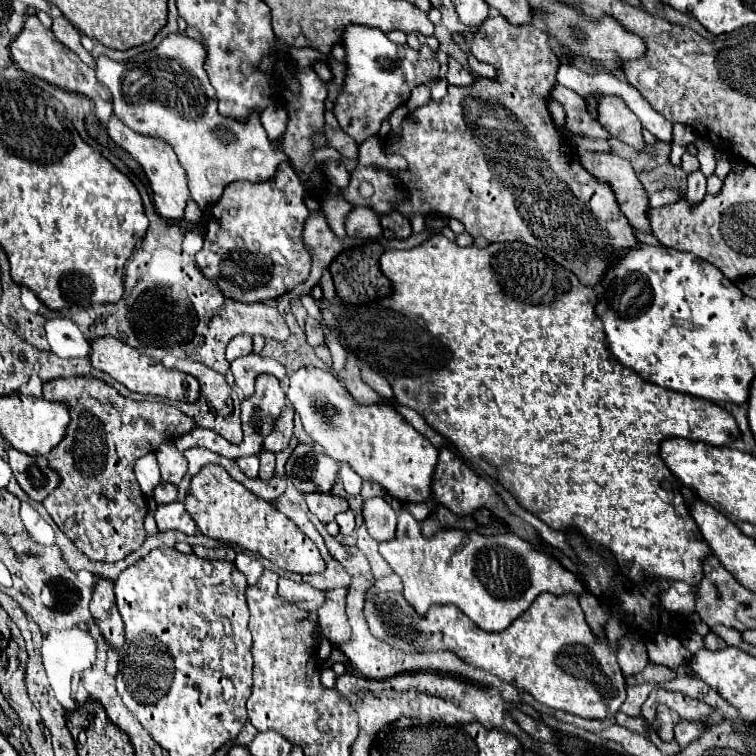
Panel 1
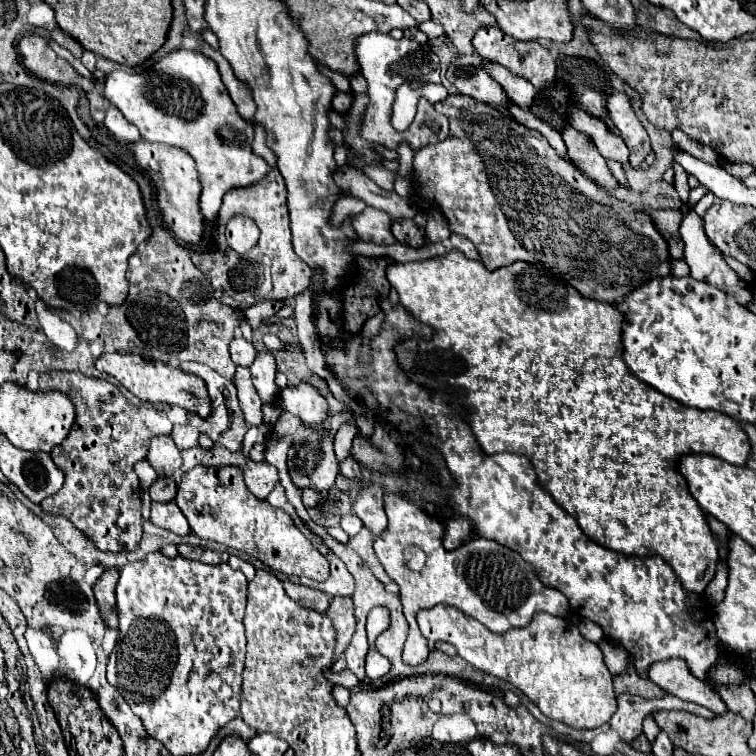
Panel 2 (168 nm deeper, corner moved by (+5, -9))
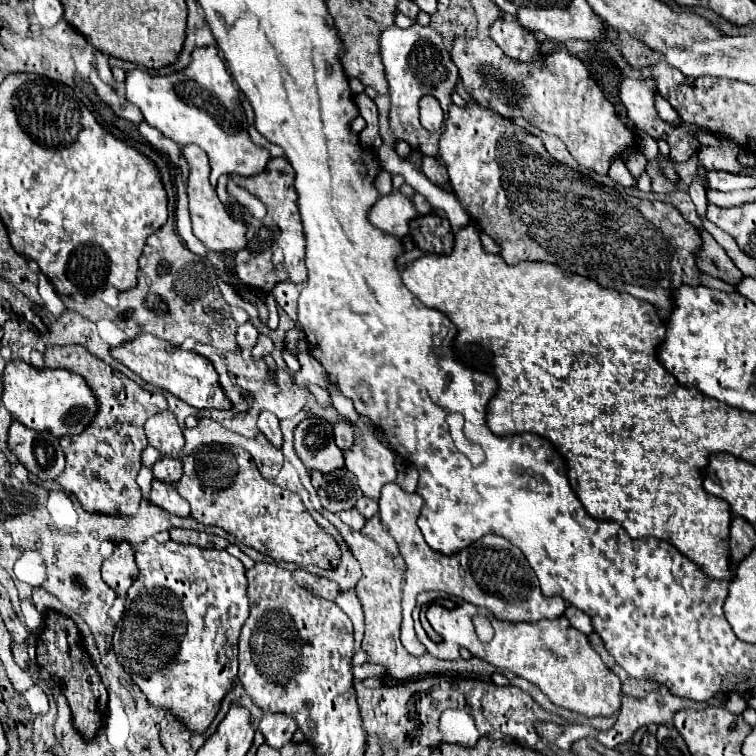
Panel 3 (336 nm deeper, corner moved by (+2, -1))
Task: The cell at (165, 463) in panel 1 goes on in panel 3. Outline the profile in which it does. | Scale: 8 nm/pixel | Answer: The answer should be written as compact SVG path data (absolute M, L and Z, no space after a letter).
M171 410L151 416L145 422L145 434L149 444L157 448L163 456L175 456L183 448L183 432Z

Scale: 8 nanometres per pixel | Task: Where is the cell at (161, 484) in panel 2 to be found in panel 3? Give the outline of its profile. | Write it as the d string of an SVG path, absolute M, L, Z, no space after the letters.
M165 456L165 458L161 458L153 466L155 480L165 482L165 484L175 484L181 478L181 472L183 472L181 470L181 460L179 458L173 458L173 456Z

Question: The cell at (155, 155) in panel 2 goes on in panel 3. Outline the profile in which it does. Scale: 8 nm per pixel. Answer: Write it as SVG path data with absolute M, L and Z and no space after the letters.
M193 144L183 148L183 156L189 164L189 178L187 178L187 194L189 194L189 214L193 222L193 234L203 242L207 250L213 252L237 252L245 248L245 222L241 216L233 216L233 212L227 212L225 206L219 202L215 190L211 192L209 184L209 158L205 152Z

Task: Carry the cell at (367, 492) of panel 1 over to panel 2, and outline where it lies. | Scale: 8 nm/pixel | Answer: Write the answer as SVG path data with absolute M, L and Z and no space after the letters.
M348 454L342 462L340 462L340 472L348 478L354 478L354 476L360 476L360 466L356 464L356 460Z

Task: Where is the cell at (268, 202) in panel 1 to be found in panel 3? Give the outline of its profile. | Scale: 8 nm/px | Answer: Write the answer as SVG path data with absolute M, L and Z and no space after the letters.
M271 158L265 172L257 176L221 176L217 184L219 200L225 204L225 192L227 192L227 180L233 180L237 186L251 192L257 200L261 200L267 208L267 216L263 220L263 226L257 228L255 238L247 238L247 246L235 254L235 274L237 278L251 286L259 288L263 292L271 292L271 288L279 282L291 280L295 284L303 284L307 280L307 268L305 268L305 238L301 228L301 218L297 212L297 196L293 188L295 172L291 164L285 158Z

